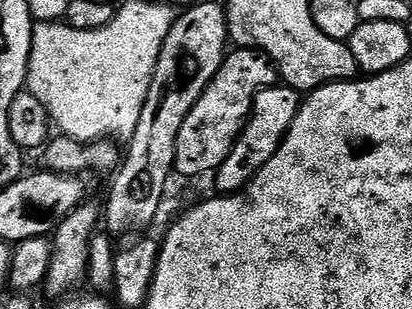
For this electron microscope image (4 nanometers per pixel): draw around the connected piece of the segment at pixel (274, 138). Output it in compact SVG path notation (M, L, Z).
M277 84L268 86L265 90L259 90L252 105L252 115L248 117L248 122L244 125L244 131L240 133L240 138L234 144L230 156L214 171L217 191L224 194L234 194L244 189L252 177L262 169L278 152L280 143L284 141L288 134L290 124L294 124L294 116L298 116L302 94L299 90L294 90L290 86Z

